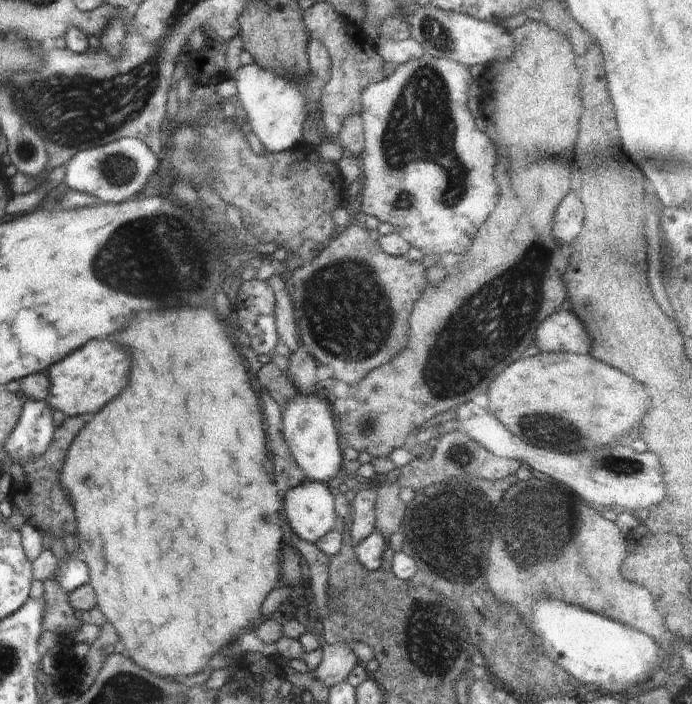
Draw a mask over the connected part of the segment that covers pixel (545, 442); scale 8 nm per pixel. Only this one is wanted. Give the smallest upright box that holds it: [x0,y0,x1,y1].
[488,352,650,454]

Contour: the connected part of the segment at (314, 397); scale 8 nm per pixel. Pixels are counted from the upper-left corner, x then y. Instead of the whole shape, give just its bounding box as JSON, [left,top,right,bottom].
[282,392,342,482]

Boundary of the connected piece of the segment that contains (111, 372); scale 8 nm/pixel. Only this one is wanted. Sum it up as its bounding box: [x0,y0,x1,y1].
[46,334,130,418]

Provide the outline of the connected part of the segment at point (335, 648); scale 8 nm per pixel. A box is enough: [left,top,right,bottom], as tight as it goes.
[311,643,360,688]

